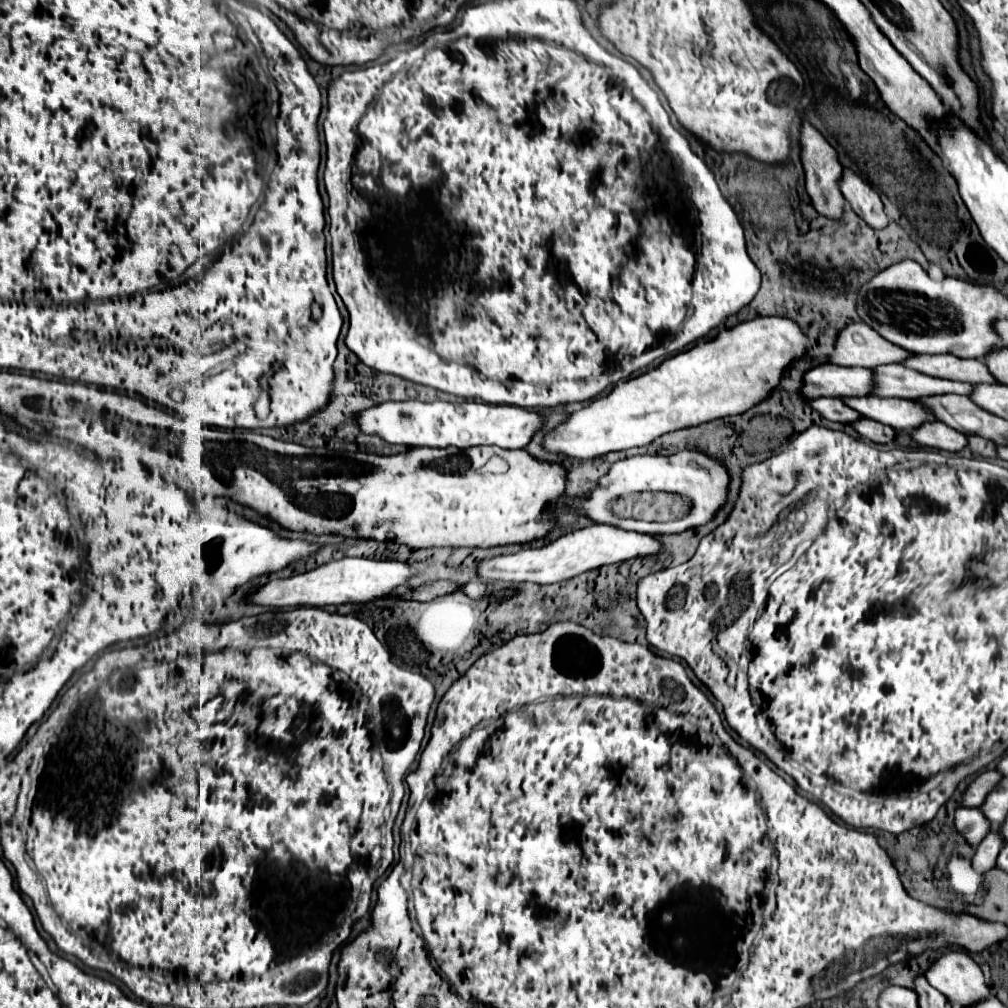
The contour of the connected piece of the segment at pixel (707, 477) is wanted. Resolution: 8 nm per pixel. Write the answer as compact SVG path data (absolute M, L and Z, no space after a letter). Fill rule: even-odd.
M679 451L671 457L651 457L651 455L635 455L611 465L611 471L599 479L599 485L591 489L589 499L575 499L573 505L579 507L579 515L587 515L597 523L619 525L623 529L649 533L649 535L667 535L667 533L683 533L701 525L707 525L715 519L717 511L727 503L729 489L729 471L715 457L701 451ZM641 491L673 491L679 495L687 495L693 501L693 509L685 519L669 521L669 523L647 523L639 519L623 519L611 511L611 503L629 493Z

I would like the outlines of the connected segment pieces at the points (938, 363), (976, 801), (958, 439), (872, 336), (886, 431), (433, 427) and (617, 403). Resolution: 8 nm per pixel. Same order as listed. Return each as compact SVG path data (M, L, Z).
M913 355L903 363L931 377L965 381L965 383L999 383L981 359L959 359L955 355Z
M989 769L989 771L977 775L977 779L965 791L963 807L979 807L983 803L983 799L987 799L987 795L991 793L991 787L995 787L995 783L999 783L999 779L1003 779L1003 775L999 775L997 769Z
M941 421L925 423L925 425L917 427L917 429L913 429L911 437L919 445L933 447L933 449L943 449L943 451L949 451L949 453L957 453L957 451L965 449L967 443L969 443L967 435L963 435L963 433L947 427Z
M851 323L845 331L841 331L831 363L845 367L879 367L889 363L903 363L907 355L913 355L899 345L883 339L875 329L865 323Z
M859 419L857 423L853 423L853 427L873 443L891 443L897 435L893 427L887 427L879 421L871 421L871 419Z
M441 392L441 400L405 400L405 401L387 401L381 403L373 409L367 409L361 413L359 417L359 427L363 433L367 435L379 435L381 439L385 439L387 443L403 443L409 447L459 447L459 449L467 449L473 445L497 445L501 449L525 449L533 435L545 425L545 419L535 413L535 411L527 411L527 409L519 409L515 405L493 405L493 403L485 403L478 400L462 400L460 403L445 403L443 401L444 392Z
M757 317L757 319L753 319L753 321L739 323L739 325L733 327L733 329L721 331L721 333L719 333L715 339L711 339L711 341L699 341L693 349L683 351L683 353L677 353L675 357L663 361L659 367L655 367L655 369L651 369L651 371L647 371L647 373L643 373L643 375L639 375L639 377L635 377L635 379L619 381L619 383L615 385L615 389L613 389L607 397L595 399L589 407L585 407L585 409L581 409L581 411L577 411L577 413L573 413L573 415L569 415L565 423L561 423L553 433L549 433L549 435L545 437L545 449L555 451L555 453L567 453L567 455L579 457L579 459L593 459L593 457L599 457L599 455L605 455L605 453L611 453L611 451L623 451L623 449L631 449L631 447L649 445L653 439L661 437L663 433L679 431L679 429L685 429L685 427L695 427L695 425L701 425L701 423L707 423L707 421L715 421L715 419L721 419L721 417L729 417L729 415L741 415L741 413L749 411L751 407L755 407L757 403L765 401L765 399L771 395L771 391L773 391L775 387L779 387L781 377L783 377L783 373L787 371L787 367L789 367L795 359L801 359L801 357L807 353L809 345L811 345L811 343L809 343L807 335L801 331L801 327L797 325L797 321L787 319L787 317Z

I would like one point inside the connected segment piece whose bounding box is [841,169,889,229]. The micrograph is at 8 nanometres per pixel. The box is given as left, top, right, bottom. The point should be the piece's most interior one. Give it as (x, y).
(865, 201)

